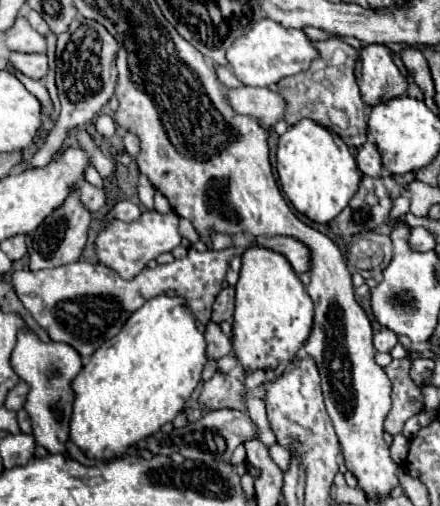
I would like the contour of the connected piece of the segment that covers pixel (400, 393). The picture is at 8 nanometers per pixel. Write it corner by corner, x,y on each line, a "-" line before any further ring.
401,358
401,360
393,360
385,372
391,380
393,392
391,392
391,400
393,406
385,418
385,432
389,432
391,436
401,434
403,424
417,412
423,410
423,400
421,400
421,388
413,384
413,380
409,378
409,366
411,360
409,358

